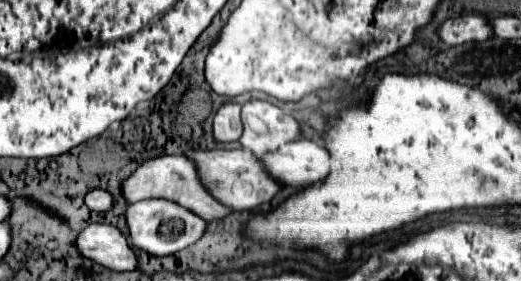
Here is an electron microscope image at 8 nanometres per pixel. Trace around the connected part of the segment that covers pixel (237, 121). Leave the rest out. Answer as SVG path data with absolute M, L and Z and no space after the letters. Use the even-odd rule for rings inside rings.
M224 104L214 116L214 138L218 142L238 142L242 136L242 116L238 104Z

